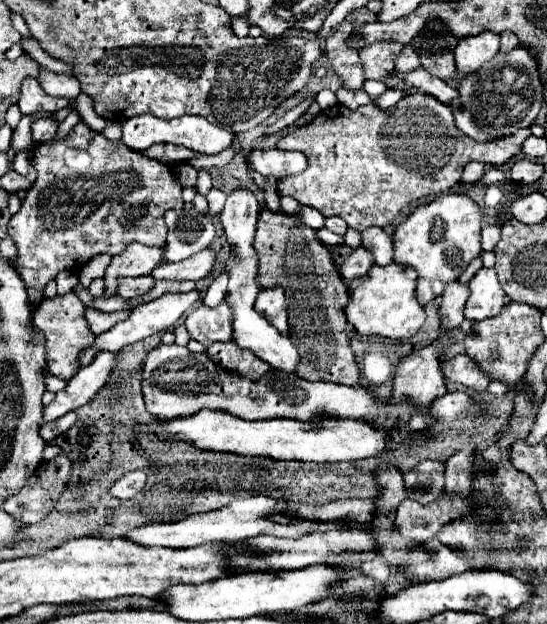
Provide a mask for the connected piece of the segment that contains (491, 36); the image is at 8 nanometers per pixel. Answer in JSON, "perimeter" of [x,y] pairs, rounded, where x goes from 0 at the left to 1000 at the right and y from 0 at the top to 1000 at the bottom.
{"perimeter":[[[881,51],[870,58],[845,61],[830,80],[834,109],[841,119],[863,119],[910,80],[914,80],[914,58],[903,51]]]}

